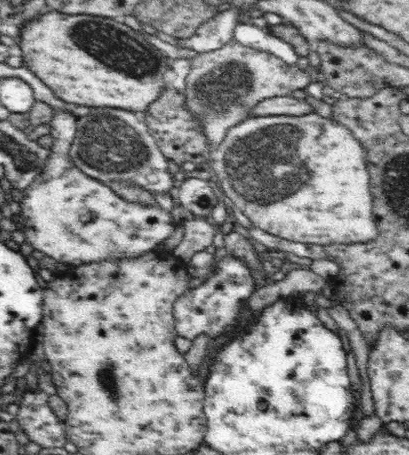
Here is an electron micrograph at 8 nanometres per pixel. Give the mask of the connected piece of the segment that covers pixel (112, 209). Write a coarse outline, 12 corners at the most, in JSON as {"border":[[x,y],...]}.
{"border":[[54,111],[16,207],[34,249],[72,265],[155,251],[177,224],[78,172]]}

